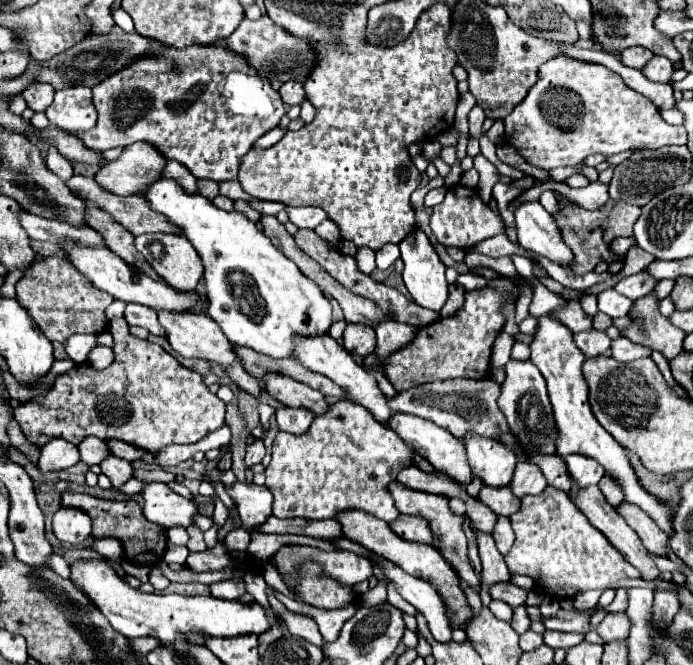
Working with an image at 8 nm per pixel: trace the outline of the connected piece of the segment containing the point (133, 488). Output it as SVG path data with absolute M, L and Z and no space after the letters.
M135 478L129 479L123 486L119 488L119 491L127 496L135 496L141 493L143 489L144 482L139 481Z

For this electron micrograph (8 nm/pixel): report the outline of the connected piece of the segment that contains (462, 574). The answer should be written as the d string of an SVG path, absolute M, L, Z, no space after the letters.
M393 480L393 482L387 486L387 490L389 490L389 494L391 494L391 498L393 498L393 502L395 502L395 506L397 506L397 510L399 510L401 514L425 516L425 518L431 522L431 526L433 526L433 536L441 540L441 542L439 542L441 554L443 554L443 556L447 558L447 562L455 568L455 572L459 574L459 578L469 584L471 590L479 590L481 580L479 580L479 576L475 574L475 570L473 570L473 566L471 566L471 562L469 562L469 558L467 558L467 538L465 538L465 534L463 534L463 530L461 530L463 518L451 514L449 504L447 504L447 498L445 498L445 496L439 496L439 494L429 494L429 492L411 490L411 488L403 486L403 484L397 482L397 480Z

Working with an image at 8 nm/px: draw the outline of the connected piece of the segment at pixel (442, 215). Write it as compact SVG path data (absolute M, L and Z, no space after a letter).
M455 184L447 190L447 196L443 204L433 208L431 214L431 230L443 246L457 246L457 248L467 248L473 246L485 238L491 238L495 234L503 232L503 220L497 212L493 212L489 206L483 204L483 200L477 196L477 190L465 188L461 184Z

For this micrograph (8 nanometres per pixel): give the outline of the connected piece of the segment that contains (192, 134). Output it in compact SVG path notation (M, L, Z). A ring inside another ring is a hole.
M157 40L151 46L157 48L153 54L149 52L133 60L91 88L99 120L95 128L77 136L99 152L141 140L151 142L165 158L185 164L195 178L237 180L241 158L259 136L279 126L279 120L285 116L279 92L273 90L269 78L259 76L247 64L243 54L235 54L227 46L193 44L175 50ZM235 70L245 72L247 78L261 78L261 92L255 90L255 106L245 102L241 108L247 114L233 114L225 108L225 82Z

